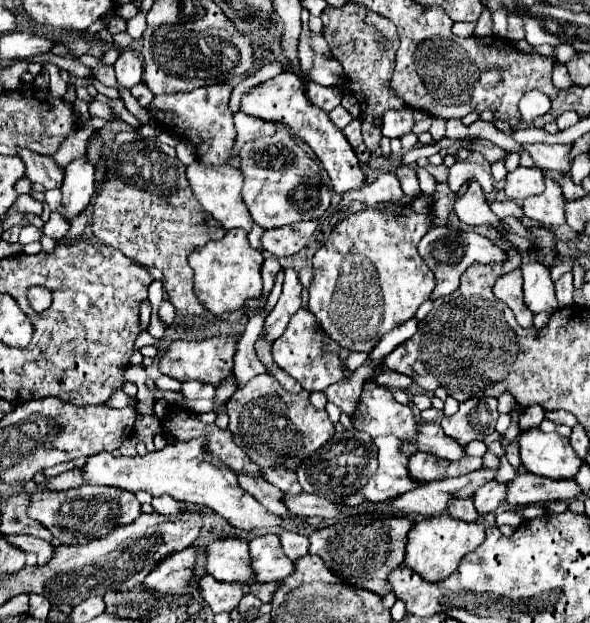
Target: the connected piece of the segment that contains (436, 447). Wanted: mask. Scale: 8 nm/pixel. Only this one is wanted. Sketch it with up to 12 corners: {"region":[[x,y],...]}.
{"region":[[420,423],[412,445],[402,452],[426,451],[458,461],[466,447],[446,437],[440,423]]}

